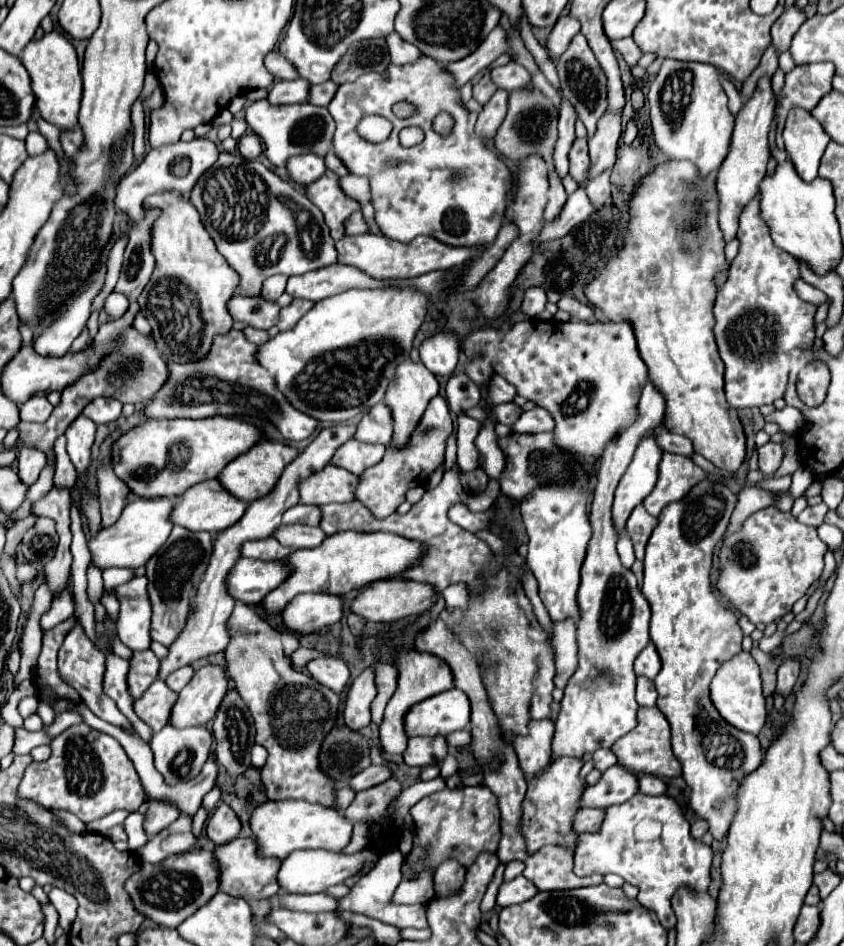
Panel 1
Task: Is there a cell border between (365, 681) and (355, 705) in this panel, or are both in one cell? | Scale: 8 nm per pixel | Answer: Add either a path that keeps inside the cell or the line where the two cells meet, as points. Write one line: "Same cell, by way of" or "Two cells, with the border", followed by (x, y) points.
Same cell, by way of (361, 692)

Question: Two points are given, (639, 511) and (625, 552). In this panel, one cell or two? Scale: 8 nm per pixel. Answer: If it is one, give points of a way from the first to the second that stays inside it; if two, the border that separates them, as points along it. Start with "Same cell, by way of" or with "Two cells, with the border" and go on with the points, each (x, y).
Two cells, with the border (625, 533), (628, 533), (628, 536), (630, 536), (631, 541), (633, 542), (633, 549), (635, 552), (636, 562)

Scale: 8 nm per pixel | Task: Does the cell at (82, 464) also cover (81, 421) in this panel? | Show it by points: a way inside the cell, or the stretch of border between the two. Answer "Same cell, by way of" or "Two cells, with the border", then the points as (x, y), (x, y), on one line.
Same cell, by way of (83, 463), (84, 443)

